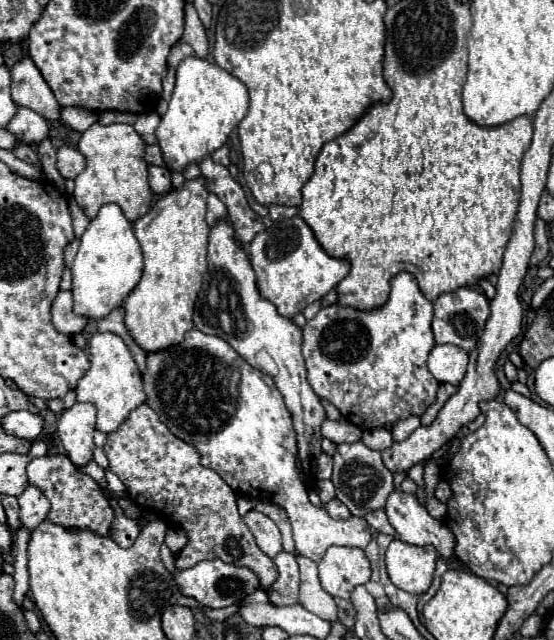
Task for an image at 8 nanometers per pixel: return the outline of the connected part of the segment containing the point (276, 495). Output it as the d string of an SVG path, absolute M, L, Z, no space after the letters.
M199 329L187 331L183 343L147 355L147 373L143 375L143 385L147 393L147 405L151 405L151 409L173 435L187 441L201 453L203 467L213 469L237 495L253 501L269 501L285 509L293 527L295 547L303 557L309 557L317 563L331 545L359 549L369 545L373 533L363 517L335 521L329 517L325 507L317 507L309 501L295 461L295 431L291 429L291 417L287 409L283 409L281 393L275 389L275 383L271 377L267 377L267 373L251 369L251 365L247 365L247 361L243 361L243 357L239 357L235 349L227 345L227 341L215 335L205 335Z

